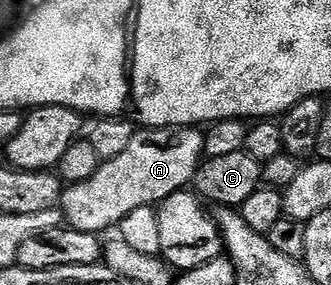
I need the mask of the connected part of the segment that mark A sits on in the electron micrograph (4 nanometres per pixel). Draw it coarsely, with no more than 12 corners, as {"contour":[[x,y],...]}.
{"contour":[[200,127],[134,131],[62,191],[68,227],[105,234],[186,191]]}

